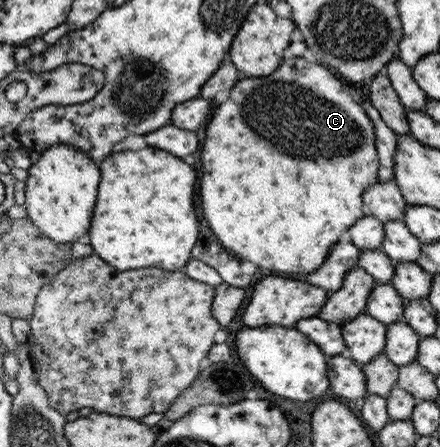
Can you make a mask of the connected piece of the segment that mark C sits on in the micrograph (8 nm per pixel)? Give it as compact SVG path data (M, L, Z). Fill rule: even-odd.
M284 58L279 67L261 78L240 77L229 93L216 99L215 105L221 103L217 109L213 109L211 119L205 127L205 139L201 143L201 179L199 179L199 199L201 199L201 211L203 219L207 221L209 229L231 255L237 255L241 261L251 261L256 265L260 273L311 273L319 269L329 253L329 249L347 235L351 225L361 219L366 213L361 193L377 183L379 168L375 149L375 131L372 122L365 114L364 108L357 103L347 91L343 91L340 79L335 77L328 67L320 63L308 62L303 58Z

